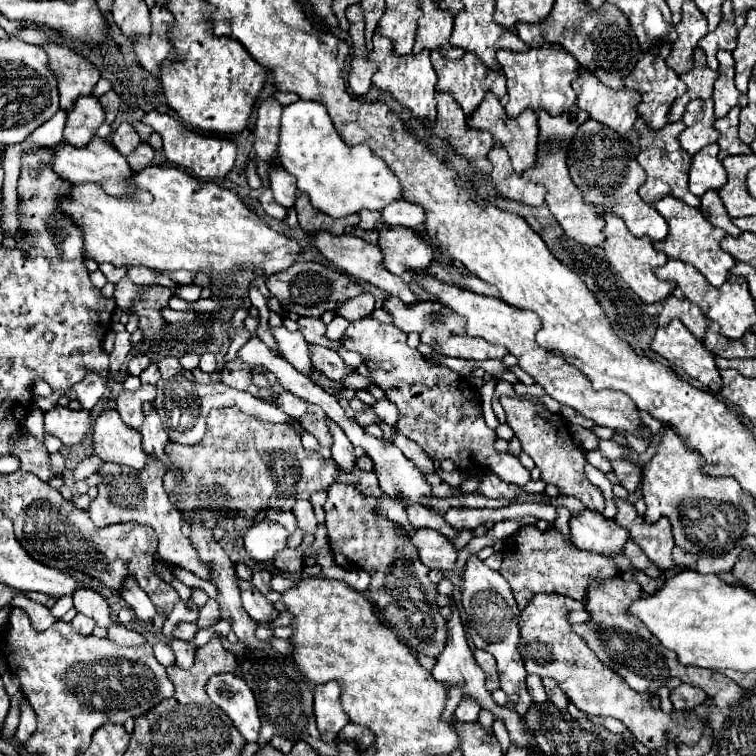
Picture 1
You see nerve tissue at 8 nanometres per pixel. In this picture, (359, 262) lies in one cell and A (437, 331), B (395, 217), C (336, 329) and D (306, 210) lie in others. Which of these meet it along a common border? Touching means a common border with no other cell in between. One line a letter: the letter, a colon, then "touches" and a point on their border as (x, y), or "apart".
A: touches (403, 301)
B: apart
C: apart
D: touches (328, 232)

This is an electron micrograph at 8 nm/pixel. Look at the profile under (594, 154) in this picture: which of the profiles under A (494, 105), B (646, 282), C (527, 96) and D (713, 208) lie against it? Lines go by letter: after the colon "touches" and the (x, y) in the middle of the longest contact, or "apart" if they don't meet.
A: apart
B: touches (627, 226)
C: apart
D: apart

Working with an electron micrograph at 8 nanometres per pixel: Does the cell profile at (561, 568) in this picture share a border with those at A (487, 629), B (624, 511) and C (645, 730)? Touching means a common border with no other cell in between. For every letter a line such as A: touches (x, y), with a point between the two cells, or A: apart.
A: touches (511, 589)
B: apart
C: touches (553, 593)

